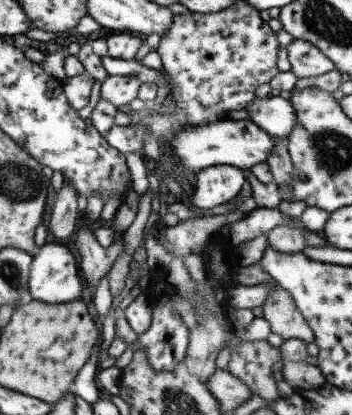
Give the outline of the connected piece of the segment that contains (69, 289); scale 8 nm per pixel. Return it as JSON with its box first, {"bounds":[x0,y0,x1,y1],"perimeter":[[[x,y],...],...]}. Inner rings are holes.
{"bounds":[30,241,84,304],"perimeter":[[[58,241],[45,243],[37,248],[30,266],[30,295],[32,300],[48,304],[69,303],[81,300],[84,283],[78,273],[79,266],[72,251],[64,243]]]}

